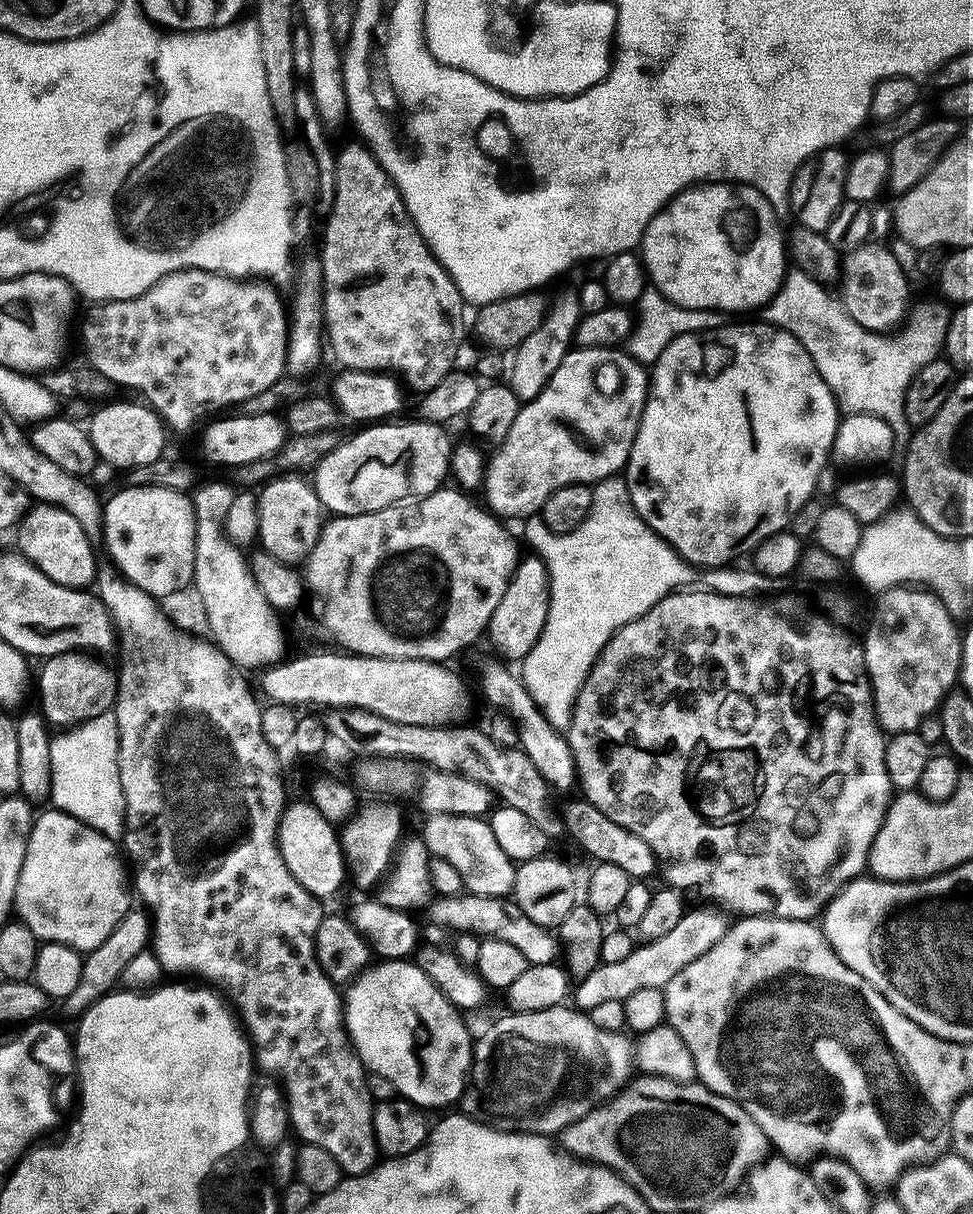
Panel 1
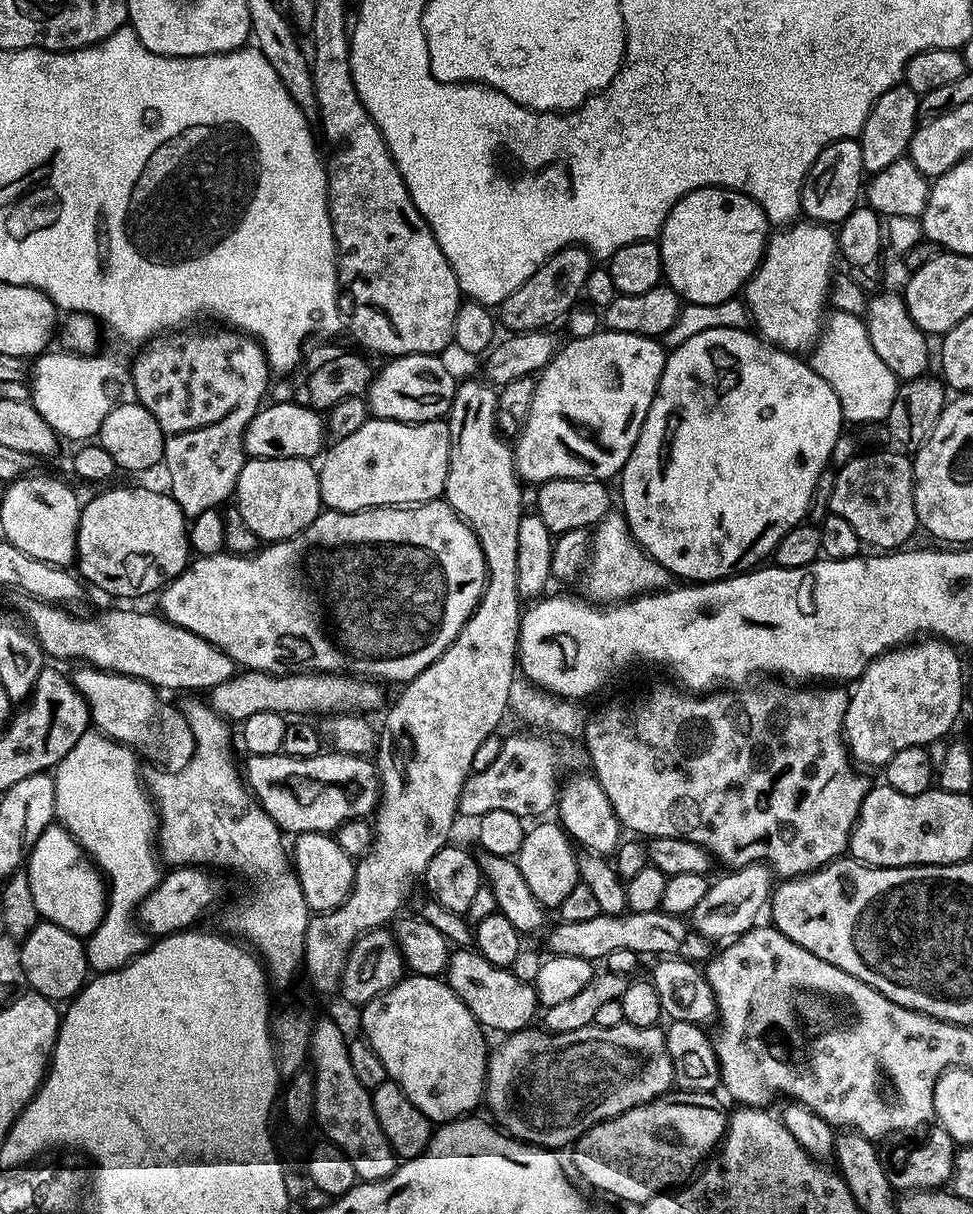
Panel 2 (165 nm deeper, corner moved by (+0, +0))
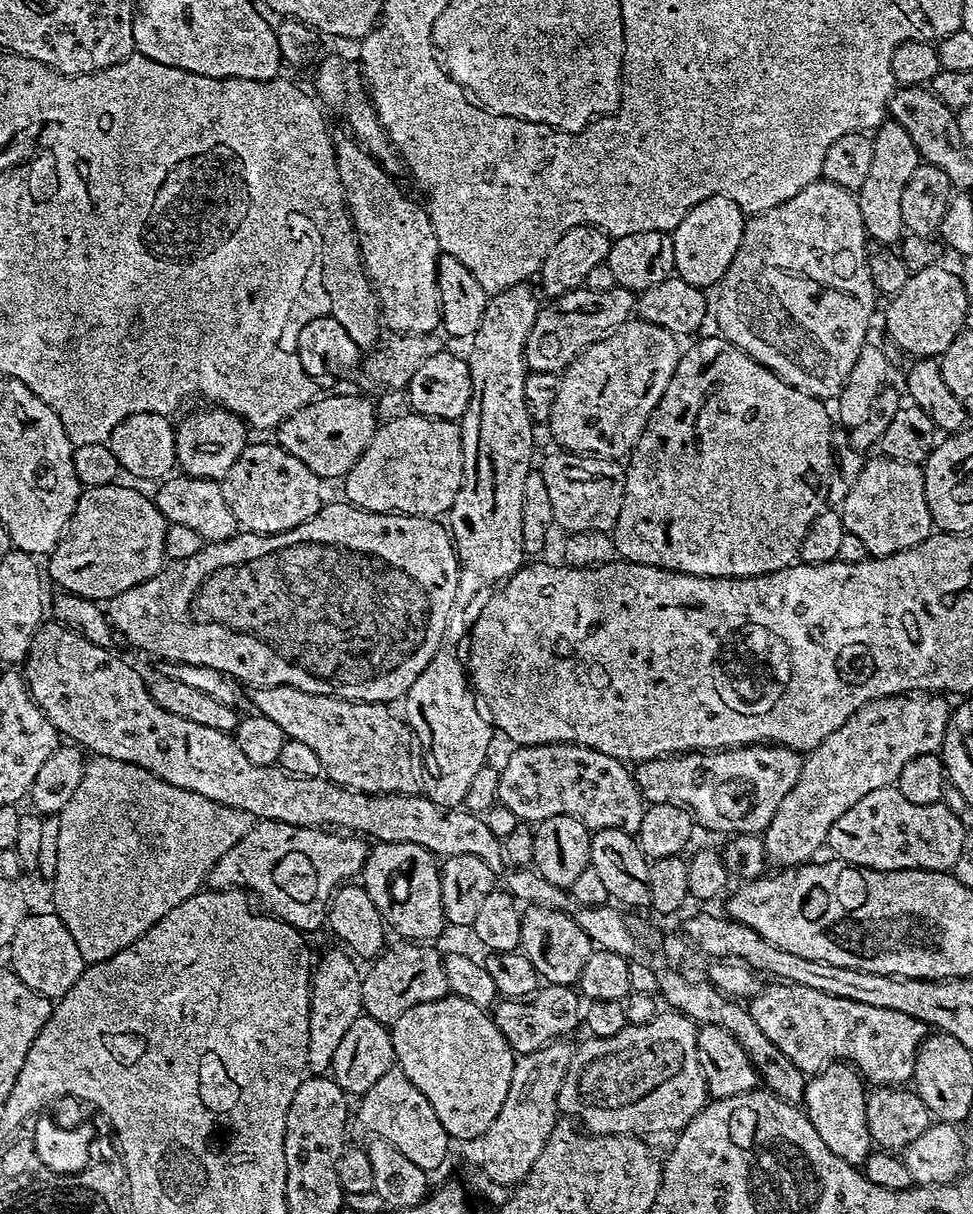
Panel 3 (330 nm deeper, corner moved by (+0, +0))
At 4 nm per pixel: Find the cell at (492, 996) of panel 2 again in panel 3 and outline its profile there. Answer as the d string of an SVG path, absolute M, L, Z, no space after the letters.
M548 984L541 987L534 998L501 999L495 1005L494 1019L513 1053L525 1056L561 1038L568 1038L576 1027L581 1027L582 1004L580 1008L579 999L581 1000L581 997L575 987L567 984Z

